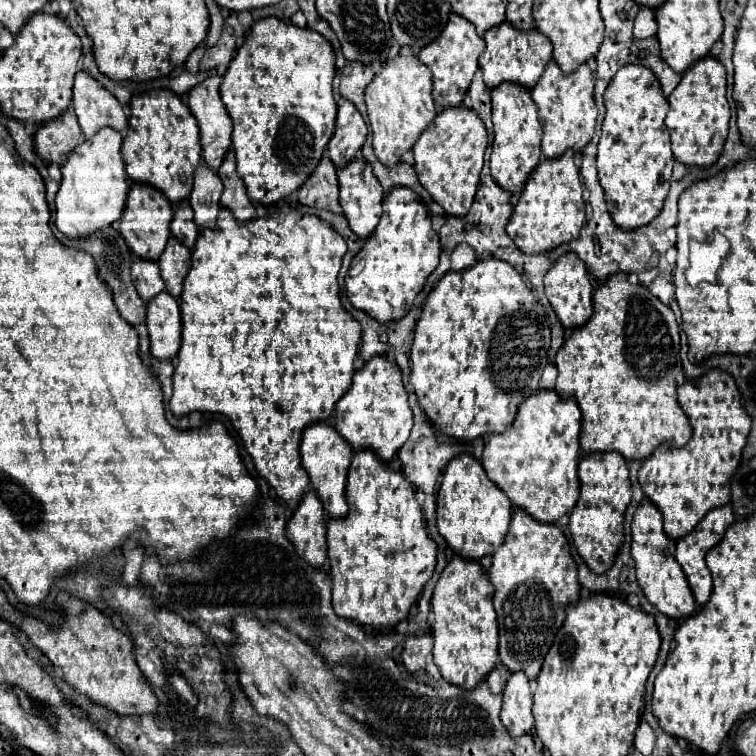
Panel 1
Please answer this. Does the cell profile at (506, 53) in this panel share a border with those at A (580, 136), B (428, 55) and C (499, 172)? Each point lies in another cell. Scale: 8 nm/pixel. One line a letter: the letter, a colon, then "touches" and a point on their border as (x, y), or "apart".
A: touches (541, 73)
B: touches (482, 52)
C: touches (514, 83)

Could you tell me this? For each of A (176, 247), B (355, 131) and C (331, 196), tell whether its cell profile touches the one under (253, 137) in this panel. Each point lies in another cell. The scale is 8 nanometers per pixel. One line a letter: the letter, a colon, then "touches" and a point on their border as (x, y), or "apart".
A: apart
B: touches (334, 126)
C: touches (309, 175)

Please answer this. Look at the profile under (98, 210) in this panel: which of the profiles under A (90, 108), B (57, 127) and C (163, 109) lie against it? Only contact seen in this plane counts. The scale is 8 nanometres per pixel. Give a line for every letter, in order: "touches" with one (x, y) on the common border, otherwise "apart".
A: touches (102, 128)
B: touches (71, 152)
C: touches (123, 157)

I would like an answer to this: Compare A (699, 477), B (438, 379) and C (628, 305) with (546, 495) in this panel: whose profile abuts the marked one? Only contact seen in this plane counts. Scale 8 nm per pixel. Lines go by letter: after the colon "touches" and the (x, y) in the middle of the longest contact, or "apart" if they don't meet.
A: apart
B: touches (513, 419)
C: touches (580, 416)

